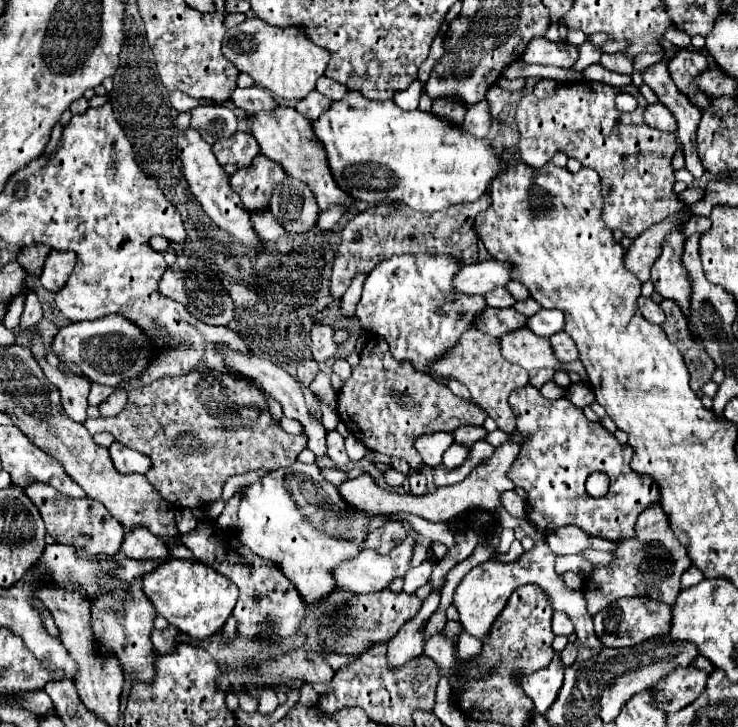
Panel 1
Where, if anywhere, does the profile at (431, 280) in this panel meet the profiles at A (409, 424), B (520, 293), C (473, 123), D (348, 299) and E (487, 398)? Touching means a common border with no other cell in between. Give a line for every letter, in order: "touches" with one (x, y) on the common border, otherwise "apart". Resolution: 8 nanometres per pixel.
A: touches (396, 357)
B: apart
C: apart
D: touches (360, 296)
E: touches (447, 351)

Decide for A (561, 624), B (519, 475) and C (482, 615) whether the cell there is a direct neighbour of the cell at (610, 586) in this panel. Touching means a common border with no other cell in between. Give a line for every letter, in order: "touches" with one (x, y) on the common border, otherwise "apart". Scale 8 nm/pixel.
A: apart
B: touches (636, 521)
C: touches (586, 604)

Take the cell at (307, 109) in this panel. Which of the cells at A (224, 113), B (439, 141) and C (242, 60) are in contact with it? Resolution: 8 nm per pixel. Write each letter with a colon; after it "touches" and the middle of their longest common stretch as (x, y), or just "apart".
A: apart
B: touches (323, 112)
C: touches (307, 94)

